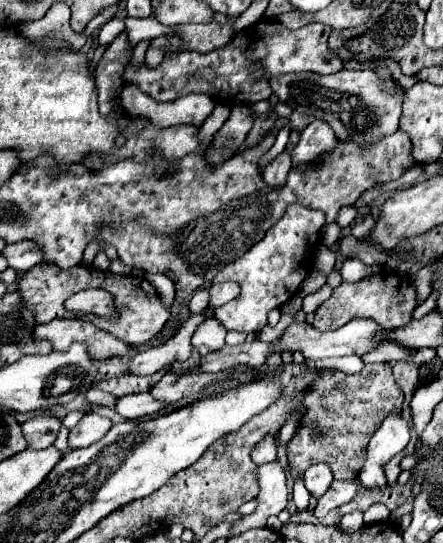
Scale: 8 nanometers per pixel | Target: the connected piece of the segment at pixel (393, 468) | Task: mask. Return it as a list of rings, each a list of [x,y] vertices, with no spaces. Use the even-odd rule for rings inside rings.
[[[398,454],[398,458],[392,458],[388,464],[384,464],[384,472],[386,472],[386,478],[388,478],[388,484],[392,486],[400,474],[400,460],[402,460],[404,454]]]

